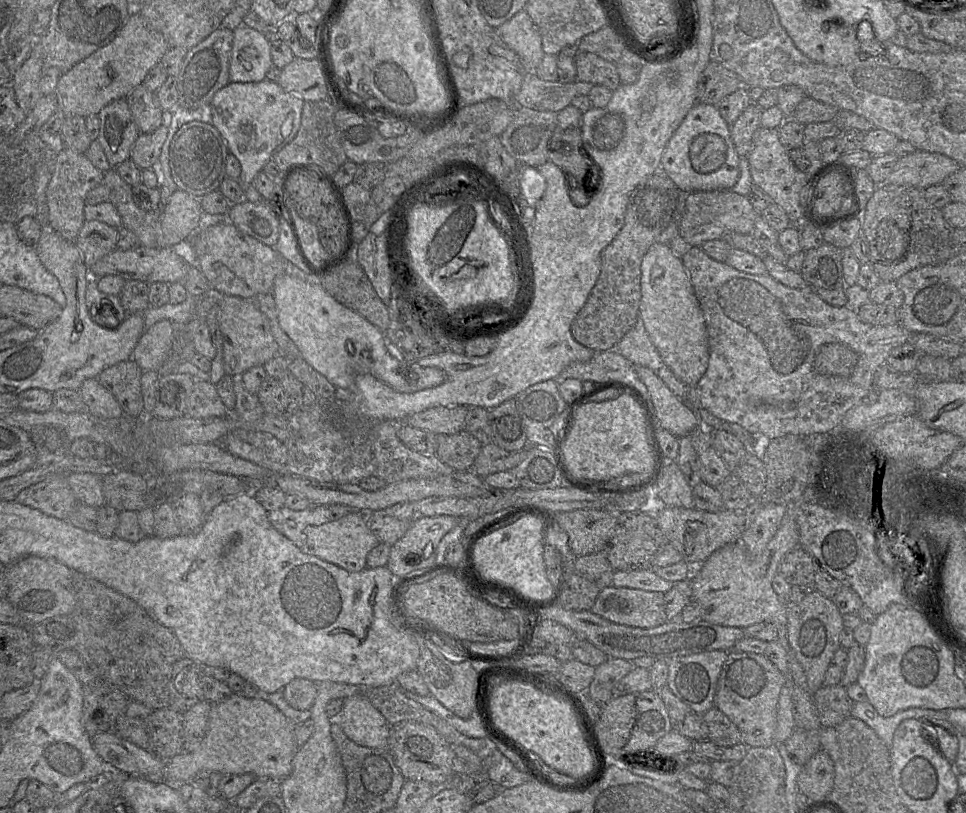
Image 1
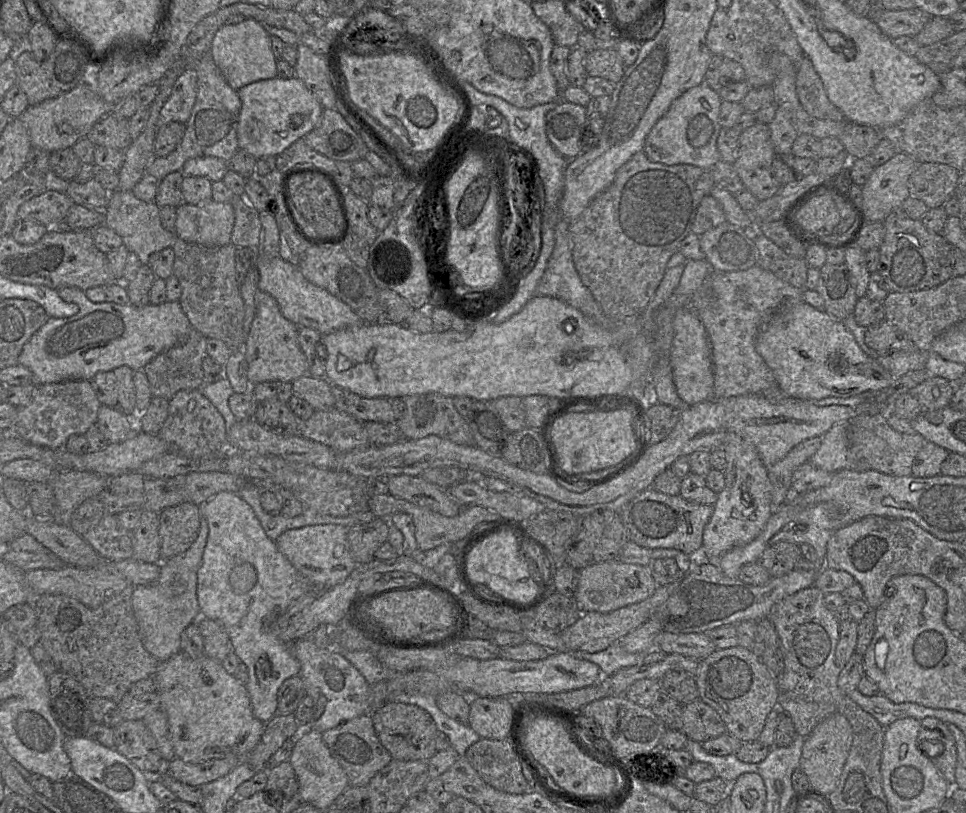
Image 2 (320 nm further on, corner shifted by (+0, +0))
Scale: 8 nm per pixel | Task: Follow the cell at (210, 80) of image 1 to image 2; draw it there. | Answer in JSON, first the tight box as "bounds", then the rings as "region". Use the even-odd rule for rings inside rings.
{"bounds":[158,68,197,128],"region":[[[187,68],[175,81],[168,100],[163,105],[158,119],[158,128],[169,122],[186,123],[197,96],[197,72]]]}

